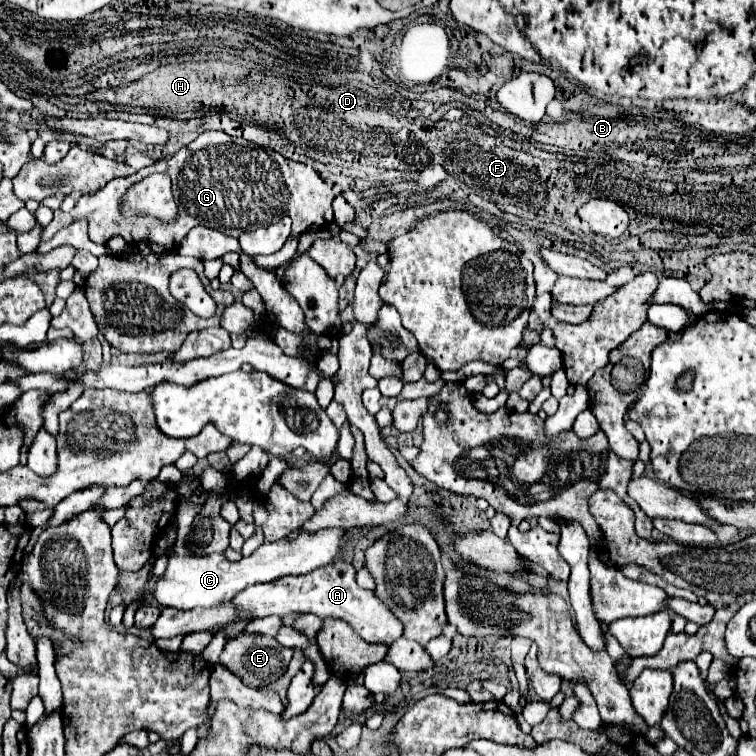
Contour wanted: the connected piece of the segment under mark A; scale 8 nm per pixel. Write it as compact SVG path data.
M336 560L334 564L328 564L328 568L318 568L316 572L304 574L304 576L282 576L280 580L266 582L266 584L254 584L252 588L246 588L232 600L232 606L240 610L250 610L254 618L278 614L288 616L292 612L314 612L316 616L332 616L346 620L358 636L362 636L370 644L392 644L402 636L402 624L392 612L374 596L372 590L362 590L354 580L356 570L352 564Z

